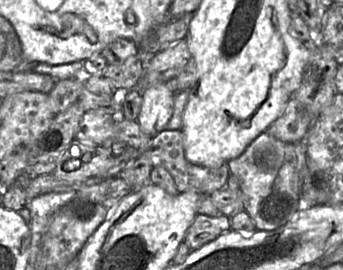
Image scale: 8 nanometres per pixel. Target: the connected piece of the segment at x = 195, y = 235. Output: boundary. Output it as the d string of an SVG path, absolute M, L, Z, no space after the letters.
M198 213L186 231L184 242L192 251L197 250L230 229L230 217L222 214L209 217Z

